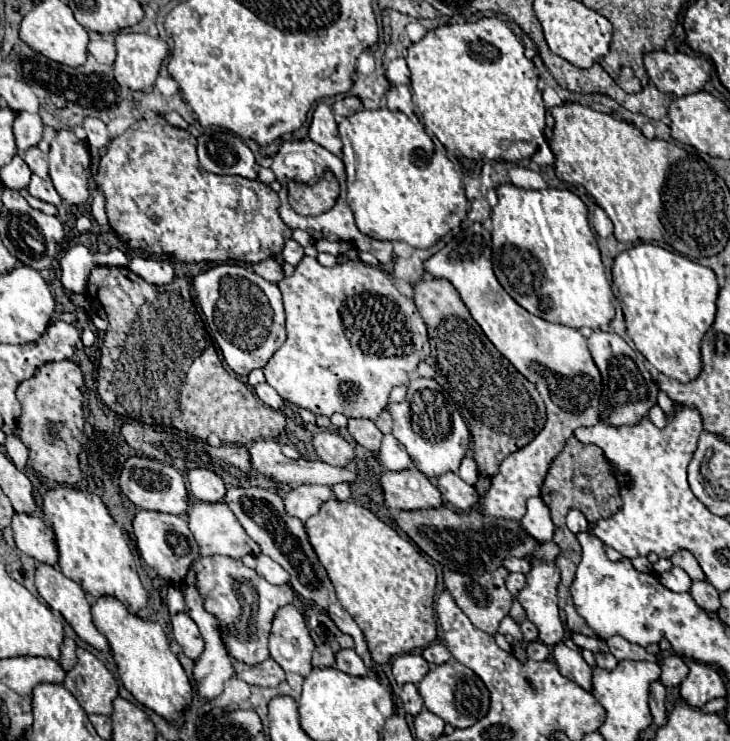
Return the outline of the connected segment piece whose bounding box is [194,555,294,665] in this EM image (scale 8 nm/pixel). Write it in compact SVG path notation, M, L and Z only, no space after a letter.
M214 555L200 557L196 561L198 573L198 589L204 597L206 611L214 613L222 625L222 639L230 655L246 665L258 665L266 661L268 655L268 631L272 617L278 607L292 603L294 591L290 585L272 585L264 577L260 577L254 569L246 567L238 559Z

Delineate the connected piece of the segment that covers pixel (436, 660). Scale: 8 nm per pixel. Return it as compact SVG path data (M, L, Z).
M430 643L428 647L422 649L422 657L424 657L430 665L440 665L440 663L446 663L452 655L450 655L450 651L446 649L446 645L442 645L442 643Z

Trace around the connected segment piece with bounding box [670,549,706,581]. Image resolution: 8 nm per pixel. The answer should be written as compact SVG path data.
M676 551L672 557L670 557L670 561L672 561L672 565L678 565L678 567L682 567L690 577L692 577L692 581L702 581L702 579L706 579L704 577L704 573L702 573L702 569L700 569L700 565L698 565L698 561L694 559L694 555L690 553L690 551Z

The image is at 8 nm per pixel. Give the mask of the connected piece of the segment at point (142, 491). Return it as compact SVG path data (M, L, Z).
M132 455L126 459L120 473L120 491L140 509L162 511L162 513L172 513L172 515L180 515L188 511L188 493L184 487L184 477L178 473L178 469L158 463L154 459L148 459L148 457Z

